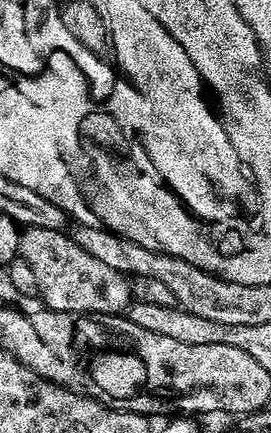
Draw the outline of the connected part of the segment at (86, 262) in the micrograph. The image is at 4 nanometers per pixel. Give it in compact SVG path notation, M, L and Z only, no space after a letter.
M42 226L24 228L20 234L19 259L30 262L38 277L39 299L53 312L87 312L97 316L115 316L133 303L132 285L125 273L105 266L86 254L67 231L42 230Z

